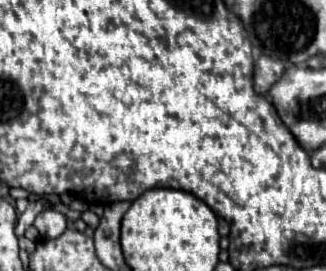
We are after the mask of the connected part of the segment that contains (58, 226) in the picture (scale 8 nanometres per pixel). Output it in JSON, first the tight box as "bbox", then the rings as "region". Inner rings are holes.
{"bbox":[34,209,66,237],"region":[[[46,209],[36,215],[34,227],[40,231],[42,237],[60,237],[66,231],[66,217],[54,209]]]}

